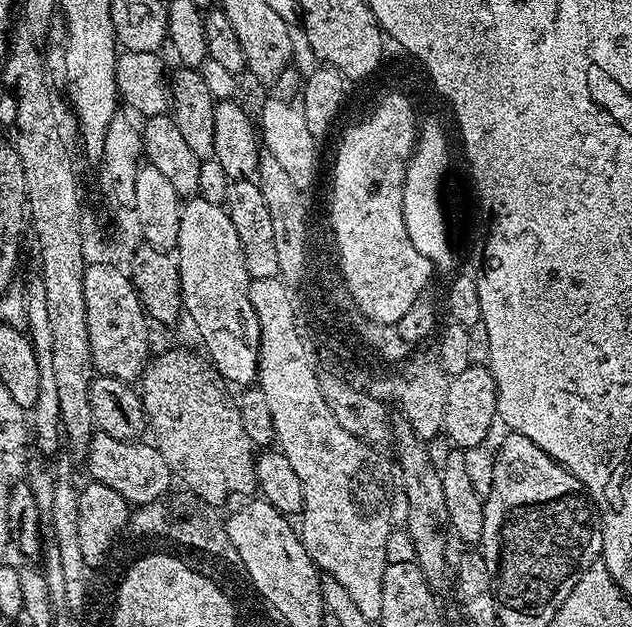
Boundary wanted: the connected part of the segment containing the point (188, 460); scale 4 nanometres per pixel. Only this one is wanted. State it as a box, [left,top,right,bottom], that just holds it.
[140,351,258,505]

